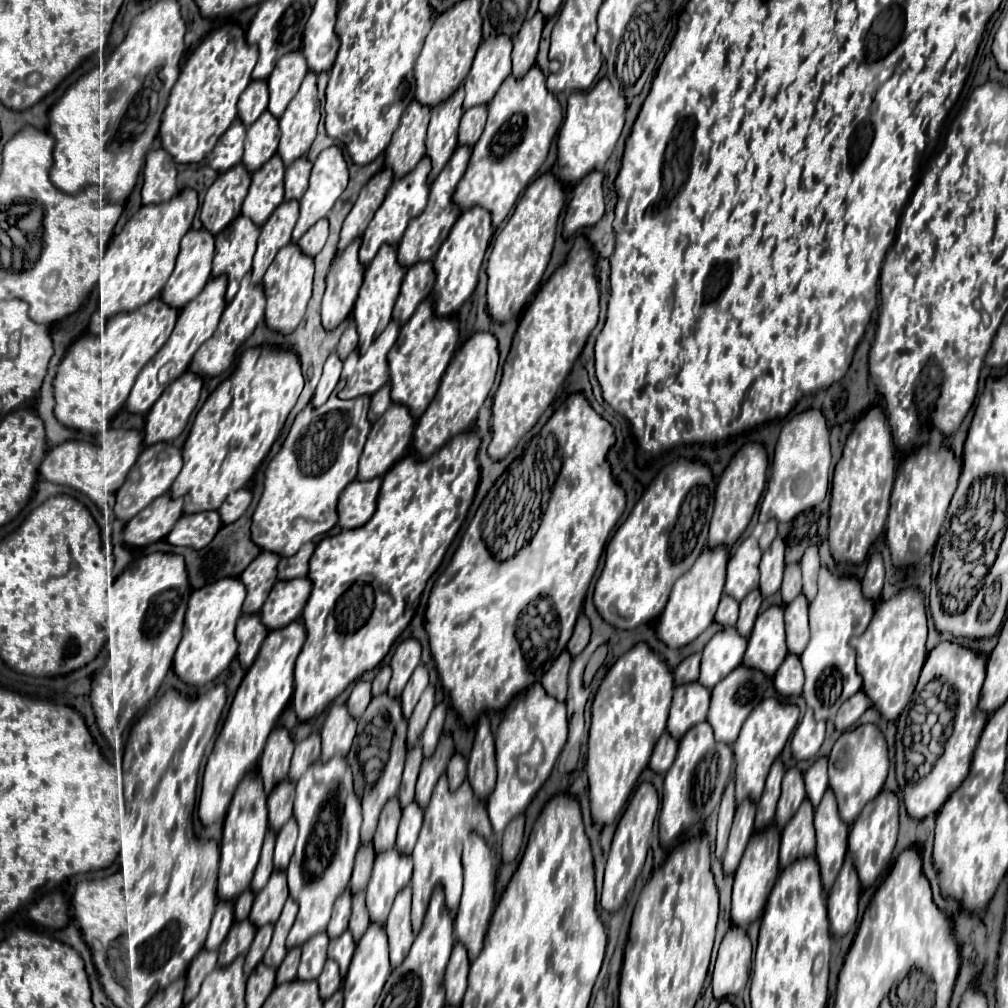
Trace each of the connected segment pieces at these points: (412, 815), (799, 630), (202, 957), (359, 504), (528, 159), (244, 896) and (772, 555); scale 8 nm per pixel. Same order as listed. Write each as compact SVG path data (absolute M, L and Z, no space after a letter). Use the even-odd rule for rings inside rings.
M414 800L408 806L404 806L402 810L402 820L398 826L398 840L396 840L396 848L404 854L410 854L414 844L416 844L416 836L420 832L422 826L422 808L420 804Z
M798 594L790 604L784 606L784 624L786 624L786 646L790 652L800 652L804 650L804 644L808 642L808 600L804 594Z
M202 948L198 956L192 960L188 972L186 972L186 990L184 990L184 1004L188 1004L200 990L202 980L208 972L216 968L216 952Z
M376 476L376 480L352 480L344 492L340 494L338 512L340 512L340 526L344 530L358 528L360 524L366 524L374 510L376 510L376 498L380 490L382 478Z
M532 66L522 78L514 78L510 74L508 80L504 80L504 84L500 86L500 92L496 92L496 96L488 104L486 128L480 140L476 142L466 174L454 192L456 204L460 204L462 210L472 206L484 206L492 214L492 226L498 228L498 224L508 216L520 192L532 182L534 174L546 160L550 142L558 132L560 124L562 124L562 108L554 98L554 94L548 92L546 76L542 74L542 70L538 66ZM516 114L524 118L524 132L520 142L512 146L510 152L504 152L502 156L494 156L490 152L490 140Z
M250 888L244 890L244 892L236 898L236 902L234 902L234 916L236 916L236 920L246 920L246 918L248 918L248 912L250 912L250 908L252 908L252 900L254 900L254 894L252 894Z
M780 536L774 538L770 548L762 554L760 562L760 592L762 596L770 596L780 590L784 572L784 540Z

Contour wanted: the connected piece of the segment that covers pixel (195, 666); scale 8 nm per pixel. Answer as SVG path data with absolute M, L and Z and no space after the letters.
M234 576L220 578L190 594L182 640L176 648L174 664L172 664L178 678L182 678L186 684L198 686L212 682L222 670L228 668L228 664L236 656L238 642L234 638L234 626L238 616L242 614L244 596L246 596L246 588L242 580Z

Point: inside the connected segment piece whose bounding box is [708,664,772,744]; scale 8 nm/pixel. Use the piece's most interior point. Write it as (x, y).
(733, 698)

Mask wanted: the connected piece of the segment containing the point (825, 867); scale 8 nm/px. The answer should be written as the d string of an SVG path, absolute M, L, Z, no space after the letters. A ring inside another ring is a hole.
M830 788L824 792L822 802L816 806L814 826L816 826L816 860L820 864L824 890L828 892L840 872L848 838L848 824L842 822L836 808L836 798Z

